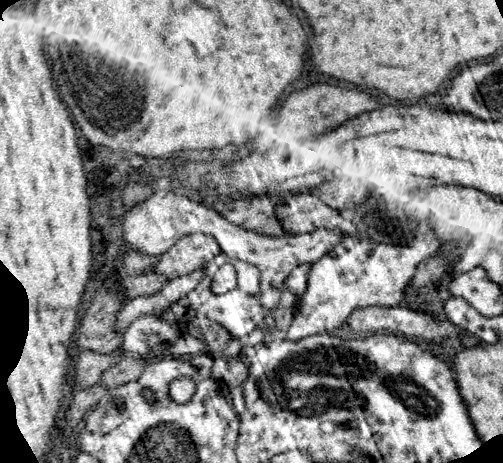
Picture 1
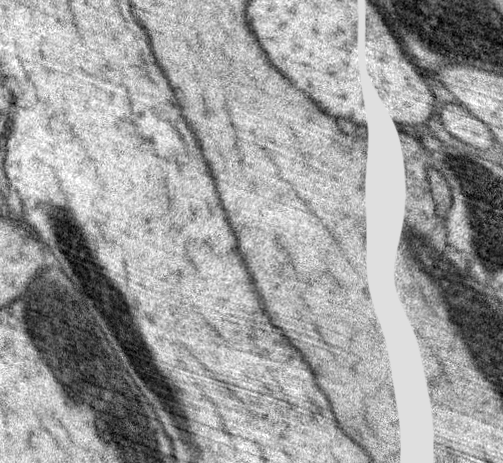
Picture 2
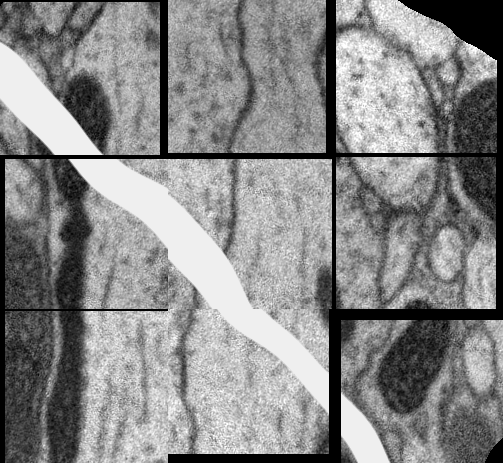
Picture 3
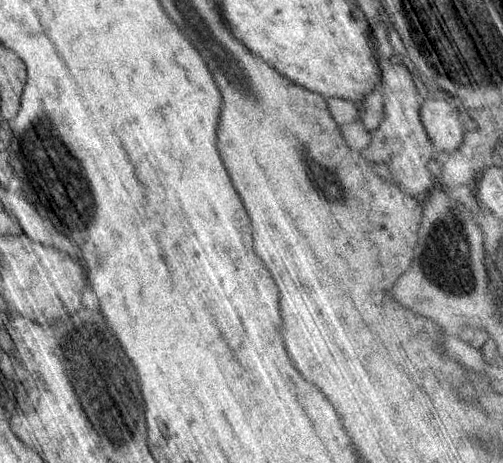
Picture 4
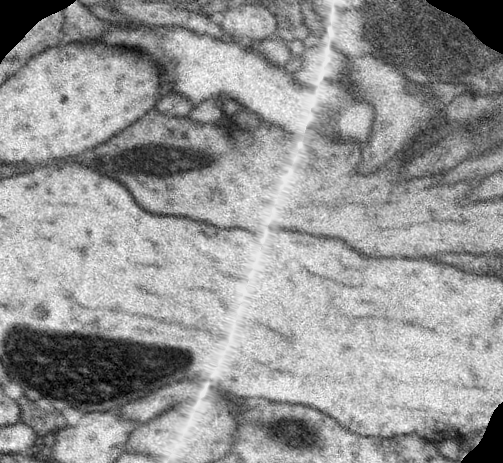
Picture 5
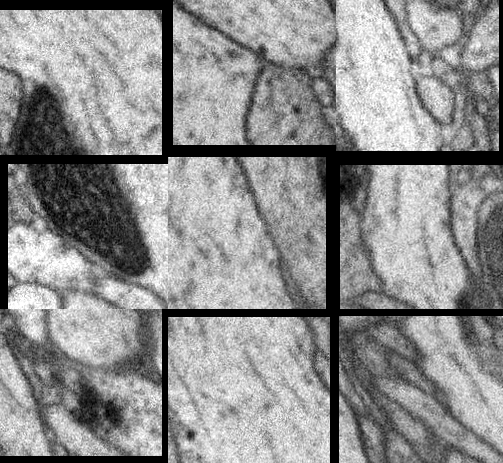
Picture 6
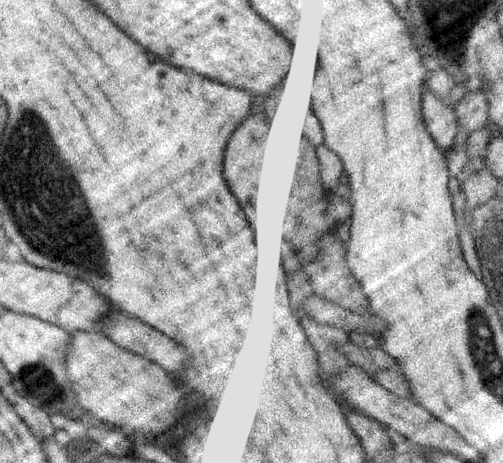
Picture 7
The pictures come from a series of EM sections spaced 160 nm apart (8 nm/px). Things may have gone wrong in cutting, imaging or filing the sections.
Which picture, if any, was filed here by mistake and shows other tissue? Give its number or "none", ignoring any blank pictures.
1

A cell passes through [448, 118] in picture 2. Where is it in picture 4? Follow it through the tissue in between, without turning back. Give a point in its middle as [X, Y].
[442, 121]

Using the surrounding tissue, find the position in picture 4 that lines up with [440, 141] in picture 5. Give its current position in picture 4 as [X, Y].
[434, 346]

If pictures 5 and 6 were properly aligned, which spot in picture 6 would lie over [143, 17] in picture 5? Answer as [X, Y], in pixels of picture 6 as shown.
[380, 21]

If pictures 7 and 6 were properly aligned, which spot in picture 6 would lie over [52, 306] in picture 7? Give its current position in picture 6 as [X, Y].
[80, 287]

